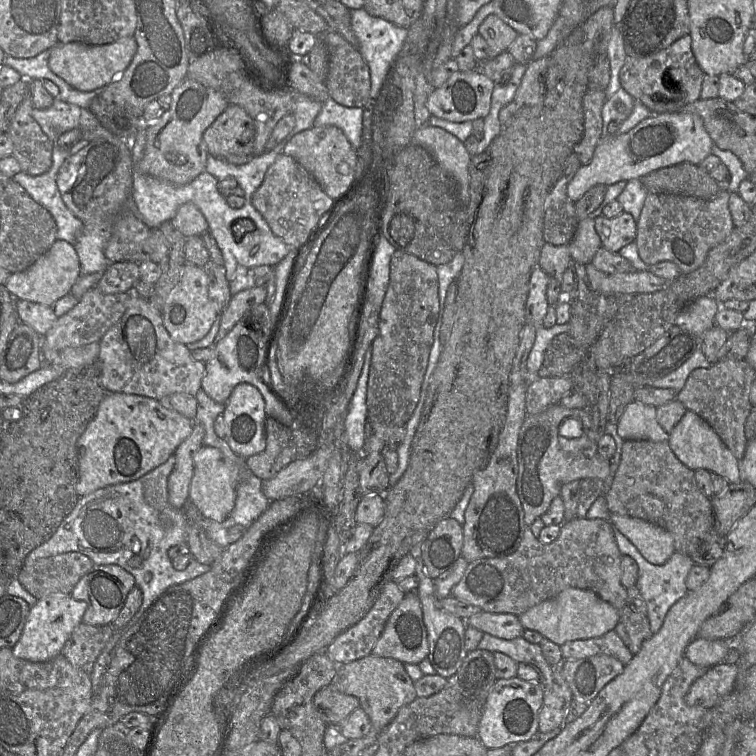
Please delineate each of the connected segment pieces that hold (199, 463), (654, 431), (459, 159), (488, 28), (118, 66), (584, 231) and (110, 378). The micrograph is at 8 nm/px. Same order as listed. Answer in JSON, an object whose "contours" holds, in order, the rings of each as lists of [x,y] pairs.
{"contours":[[[[202,445],[194,456],[194,473],[190,483],[189,501],[205,518],[223,522],[231,514],[240,483],[240,467],[219,449]]],[[[634,400],[617,422],[617,433],[623,440],[668,442],[670,434],[657,421],[656,408]]],[[[428,124],[414,131],[412,144],[425,148],[451,175],[458,186],[458,200],[462,205],[467,205],[470,199],[469,164],[472,156],[464,143],[448,131]]],[[[495,14],[485,18],[479,26],[478,34],[484,38],[488,45],[489,59],[493,59],[507,51],[518,35],[512,27]]],[[[132,36],[120,38],[108,44],[85,44],[79,42],[58,42],[48,59],[50,70],[70,86],[81,91],[96,91],[119,77],[129,66],[137,51],[137,42]]],[[[592,217],[579,220],[573,239],[568,244],[573,262],[591,264],[596,252],[602,247]]],[[[135,295],[122,318],[99,342],[101,383],[108,393],[126,393],[160,400],[170,394],[195,396],[201,389],[205,363],[191,357],[186,345],[175,342],[163,325],[162,310]]]]}

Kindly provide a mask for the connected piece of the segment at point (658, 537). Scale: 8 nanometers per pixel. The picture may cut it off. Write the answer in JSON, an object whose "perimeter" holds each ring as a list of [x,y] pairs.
{"perimeter":[[[616,513],[609,521],[654,565],[666,563],[676,552],[671,533],[656,524]]]}

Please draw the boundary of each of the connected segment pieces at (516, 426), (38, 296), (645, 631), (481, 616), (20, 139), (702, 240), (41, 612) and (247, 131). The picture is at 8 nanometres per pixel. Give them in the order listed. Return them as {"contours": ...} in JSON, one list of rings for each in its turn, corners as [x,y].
{"contours":[[[[513,366],[508,394],[507,414],[499,435],[496,449],[485,468],[472,477],[474,492],[465,510],[463,524],[462,556],[468,561],[480,558],[505,557],[514,553],[523,538],[525,528],[524,510],[517,493],[518,458],[517,448],[520,429],[527,417],[526,392],[528,382],[514,376]]],[[[57,239],[51,248],[27,270],[11,273],[4,285],[16,300],[28,300],[52,307],[56,301],[70,293],[80,276],[80,260],[74,244]]],[[[637,585],[627,588],[626,604],[620,613],[620,621],[625,625],[630,639],[629,650],[637,654],[643,642],[653,633],[647,615],[647,606]]],[[[481,611],[466,620],[466,626],[505,640],[523,636],[524,627],[519,617],[511,613],[489,613]]],[[[29,89],[14,113],[6,132],[13,144],[12,156],[18,161],[21,171],[38,176],[51,168],[55,143],[33,119],[32,108]]],[[[724,187],[713,199],[648,193],[636,222],[634,242],[640,258],[649,266],[661,261],[673,262],[682,274],[698,269],[709,251],[723,243],[735,227],[728,206],[729,196],[729,191]]],[[[56,593],[39,599],[29,611],[23,631],[12,652],[16,658],[31,662],[47,662],[61,654],[62,648],[71,636],[74,629],[82,622],[82,617],[87,609],[87,603],[75,600],[70,594]]],[[[240,106],[228,107],[204,131],[203,140],[208,153],[219,158],[229,155],[252,155],[255,124]]]]}

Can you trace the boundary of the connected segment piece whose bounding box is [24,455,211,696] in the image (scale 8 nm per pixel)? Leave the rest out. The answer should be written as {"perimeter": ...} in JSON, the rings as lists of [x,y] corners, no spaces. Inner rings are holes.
{"perimeter":[[[172,455],[165,463],[135,481],[109,485],[88,495],[81,496],[75,508],[63,520],[56,532],[46,542],[31,551],[25,559],[24,565],[32,565],[38,559],[66,552],[80,552],[88,556],[95,565],[116,564],[121,566],[134,576],[136,587],[142,591],[143,599],[139,610],[125,626],[113,630],[110,640],[94,664],[93,671],[90,675],[92,696],[98,693],[102,686],[102,680],[108,667],[110,653],[122,635],[139,621],[144,612],[146,612],[169,587],[192,580],[208,572],[211,568],[211,565],[202,564],[195,559],[191,559],[187,568],[178,571],[174,569],[172,560],[168,556],[168,550],[171,547],[180,543],[186,543],[187,520],[184,510],[174,508],[168,500],[168,477],[174,469],[175,461],[175,456]],[[134,537],[137,537],[141,543],[139,555],[133,552]]]}

